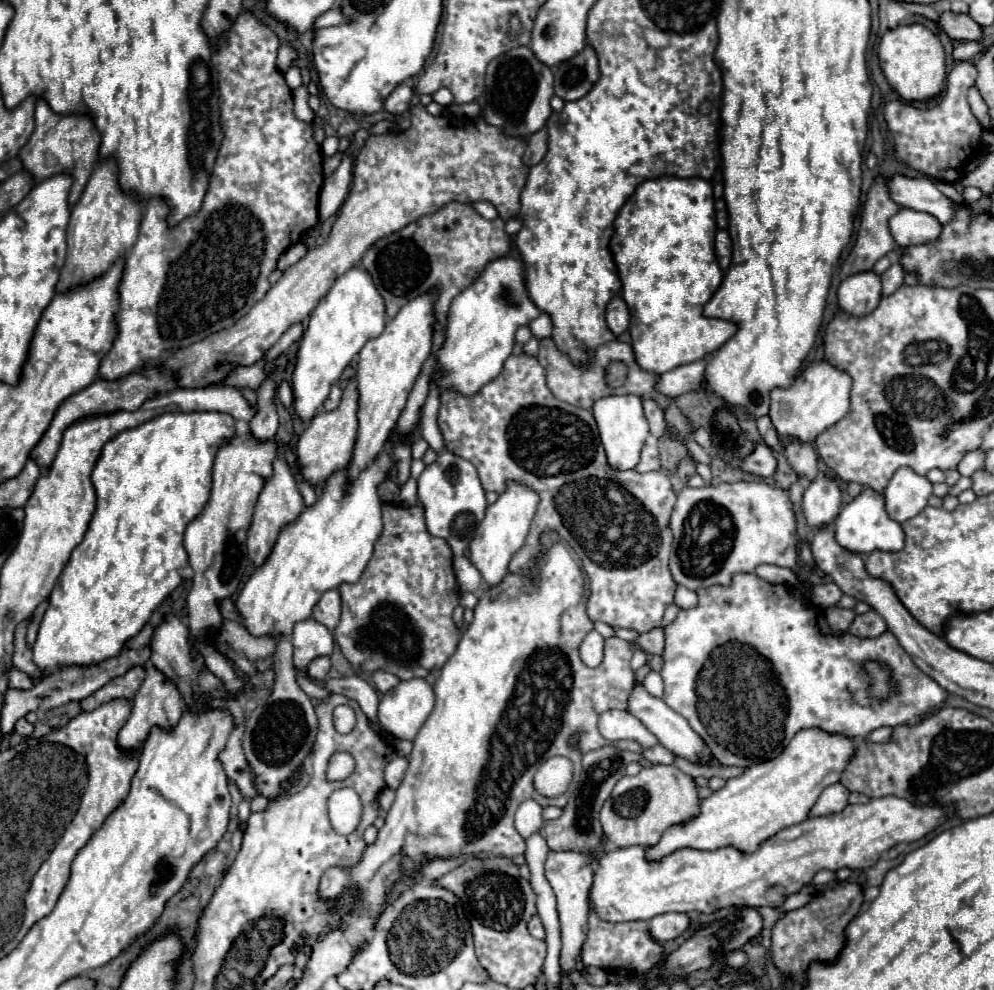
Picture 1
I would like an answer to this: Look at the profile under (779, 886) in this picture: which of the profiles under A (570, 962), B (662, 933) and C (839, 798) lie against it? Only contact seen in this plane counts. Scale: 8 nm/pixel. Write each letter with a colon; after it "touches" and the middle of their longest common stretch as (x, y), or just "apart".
A: touches (591, 886)
B: touches (666, 913)
C: touches (829, 813)

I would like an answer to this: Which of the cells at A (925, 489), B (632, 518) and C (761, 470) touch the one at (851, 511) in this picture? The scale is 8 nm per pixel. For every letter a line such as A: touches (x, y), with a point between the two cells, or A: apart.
A: touches (887, 511)
B: apart
C: apart

